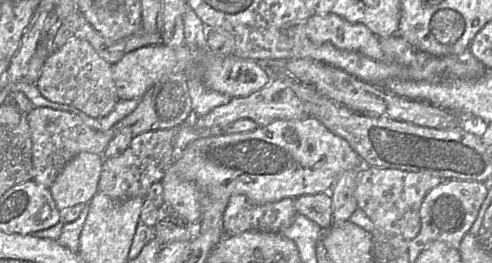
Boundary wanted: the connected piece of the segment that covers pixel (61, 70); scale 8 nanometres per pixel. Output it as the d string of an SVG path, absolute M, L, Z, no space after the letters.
M79 38L68 40L48 55L36 85L48 100L74 106L94 118L106 116L119 101L112 65L102 59L88 41Z

